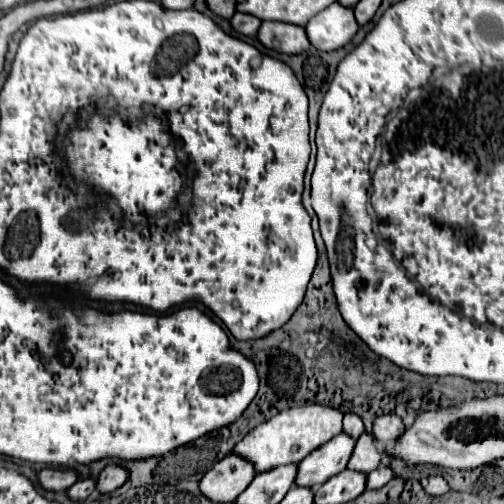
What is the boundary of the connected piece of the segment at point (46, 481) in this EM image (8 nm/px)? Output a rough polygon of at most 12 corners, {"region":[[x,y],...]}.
{"region":[[44,468],[38,482],[44,490],[62,492],[76,482],[72,470]]}

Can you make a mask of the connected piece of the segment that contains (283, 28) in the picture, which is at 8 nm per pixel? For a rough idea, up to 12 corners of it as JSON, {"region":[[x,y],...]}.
{"region":[[262,22],[256,38],[280,54],[310,50],[304,28]]}

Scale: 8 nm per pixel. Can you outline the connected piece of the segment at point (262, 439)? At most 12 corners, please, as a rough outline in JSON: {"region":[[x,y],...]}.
{"region":[[284,410],[232,454],[258,474],[296,464],[342,432],[340,410]]}

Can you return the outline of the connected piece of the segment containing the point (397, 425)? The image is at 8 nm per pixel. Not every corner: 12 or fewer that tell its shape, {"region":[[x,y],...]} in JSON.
{"region":[[394,414],[378,416],[372,438],[394,442],[404,432],[404,422]]}

